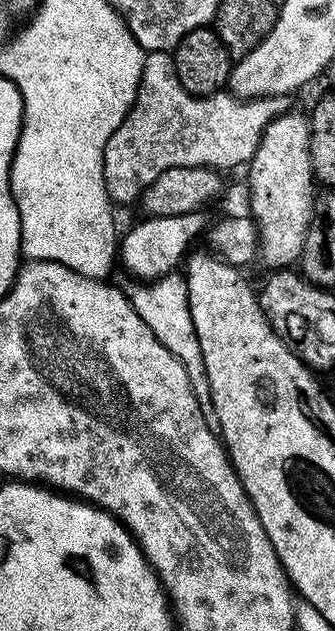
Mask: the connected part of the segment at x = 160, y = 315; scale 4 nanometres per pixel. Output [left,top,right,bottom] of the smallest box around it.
[121,271,212,413]

